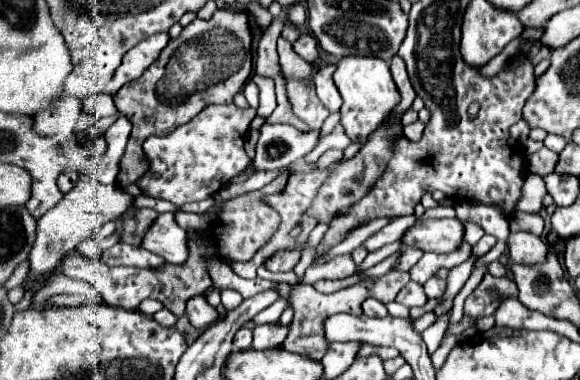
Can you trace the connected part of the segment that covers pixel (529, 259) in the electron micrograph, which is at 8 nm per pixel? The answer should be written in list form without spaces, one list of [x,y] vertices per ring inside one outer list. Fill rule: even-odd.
[[[510,233],[508,237],[510,259],[522,265],[542,265],[548,255],[548,247],[542,237],[530,233]]]

